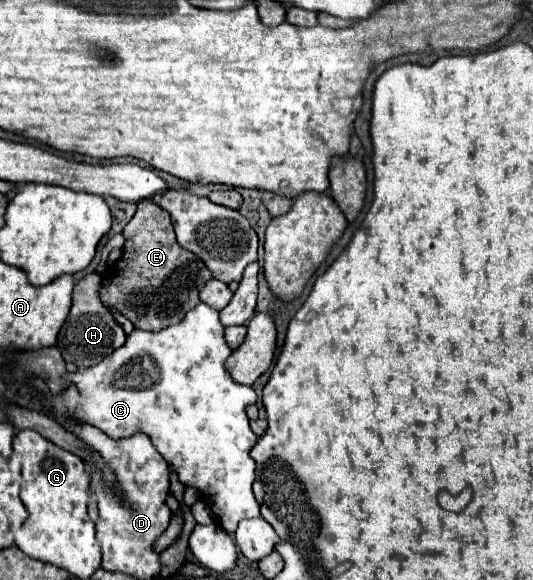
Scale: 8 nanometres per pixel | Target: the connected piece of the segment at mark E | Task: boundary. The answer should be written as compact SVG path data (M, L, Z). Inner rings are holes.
M152 201L138 203L136 215L122 233L126 237L122 257L102 275L102 303L126 315L136 329L160 331L178 323L200 303L198 293L212 279L210 269L194 253L178 245L170 215Z

